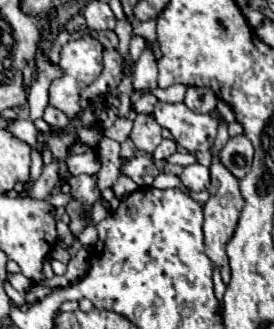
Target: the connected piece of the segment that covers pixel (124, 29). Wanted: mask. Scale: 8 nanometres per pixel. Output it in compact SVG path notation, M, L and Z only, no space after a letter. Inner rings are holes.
M119 21L117 27L115 27L115 33L119 37L119 47L117 51L121 53L123 57L123 63L127 67L127 47L129 47L129 41L131 41L131 23L129 21Z

